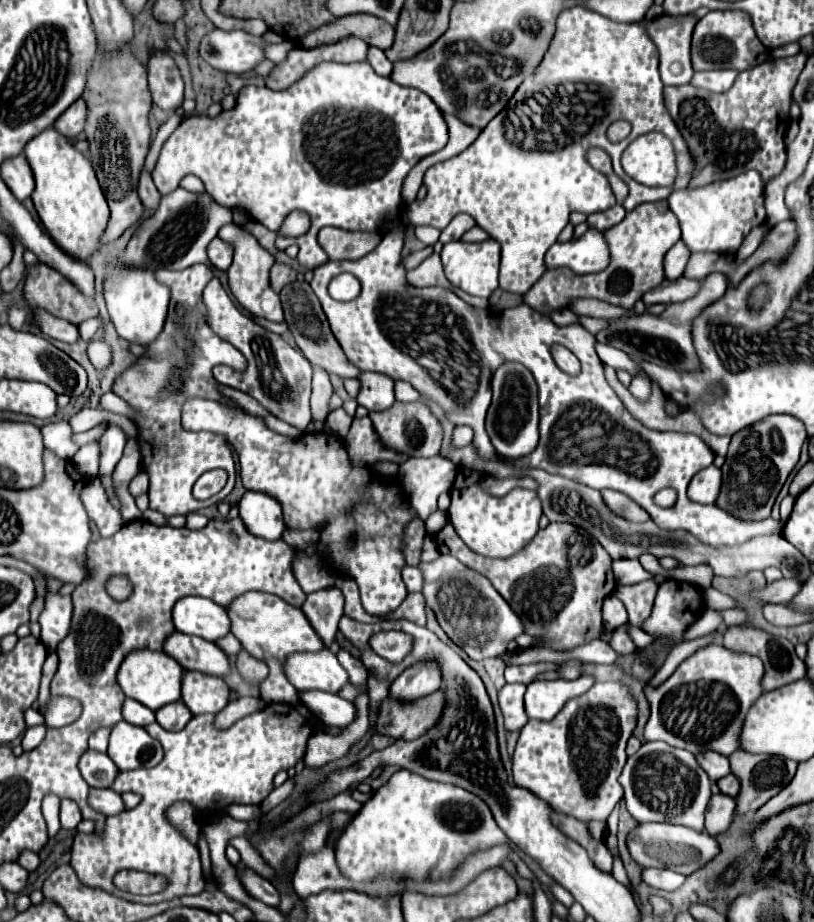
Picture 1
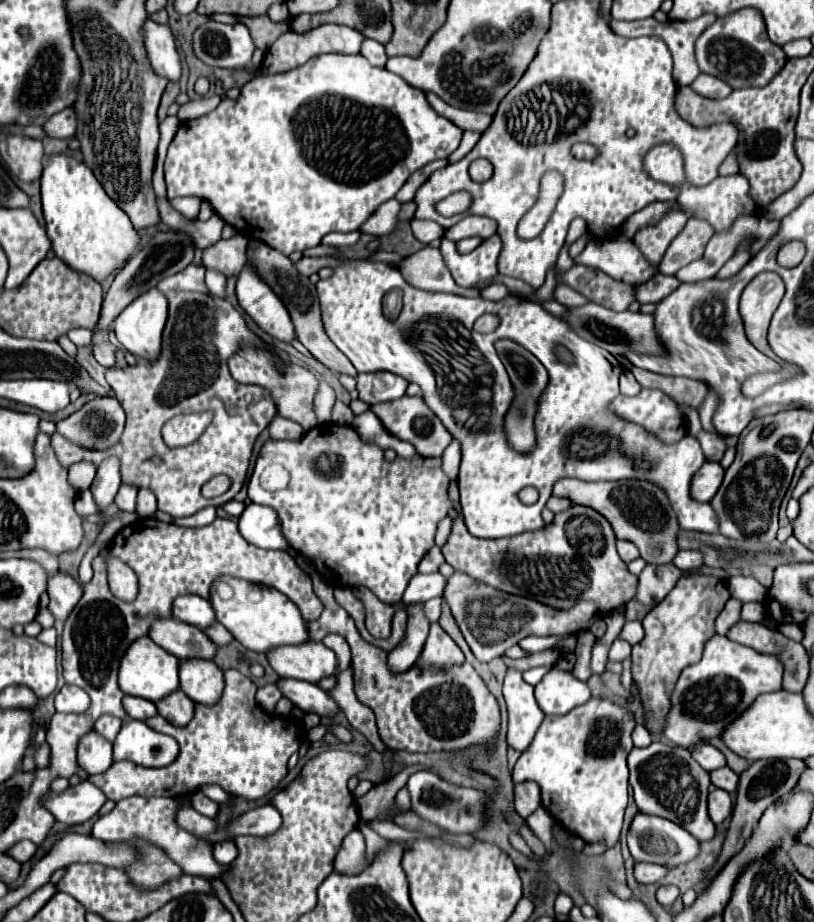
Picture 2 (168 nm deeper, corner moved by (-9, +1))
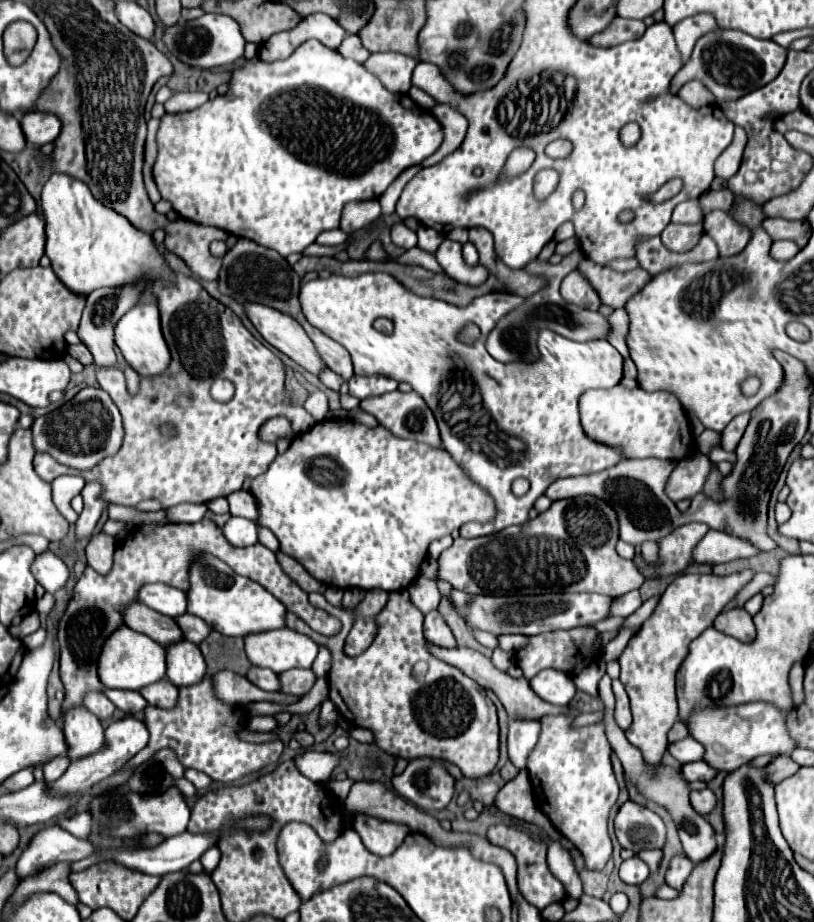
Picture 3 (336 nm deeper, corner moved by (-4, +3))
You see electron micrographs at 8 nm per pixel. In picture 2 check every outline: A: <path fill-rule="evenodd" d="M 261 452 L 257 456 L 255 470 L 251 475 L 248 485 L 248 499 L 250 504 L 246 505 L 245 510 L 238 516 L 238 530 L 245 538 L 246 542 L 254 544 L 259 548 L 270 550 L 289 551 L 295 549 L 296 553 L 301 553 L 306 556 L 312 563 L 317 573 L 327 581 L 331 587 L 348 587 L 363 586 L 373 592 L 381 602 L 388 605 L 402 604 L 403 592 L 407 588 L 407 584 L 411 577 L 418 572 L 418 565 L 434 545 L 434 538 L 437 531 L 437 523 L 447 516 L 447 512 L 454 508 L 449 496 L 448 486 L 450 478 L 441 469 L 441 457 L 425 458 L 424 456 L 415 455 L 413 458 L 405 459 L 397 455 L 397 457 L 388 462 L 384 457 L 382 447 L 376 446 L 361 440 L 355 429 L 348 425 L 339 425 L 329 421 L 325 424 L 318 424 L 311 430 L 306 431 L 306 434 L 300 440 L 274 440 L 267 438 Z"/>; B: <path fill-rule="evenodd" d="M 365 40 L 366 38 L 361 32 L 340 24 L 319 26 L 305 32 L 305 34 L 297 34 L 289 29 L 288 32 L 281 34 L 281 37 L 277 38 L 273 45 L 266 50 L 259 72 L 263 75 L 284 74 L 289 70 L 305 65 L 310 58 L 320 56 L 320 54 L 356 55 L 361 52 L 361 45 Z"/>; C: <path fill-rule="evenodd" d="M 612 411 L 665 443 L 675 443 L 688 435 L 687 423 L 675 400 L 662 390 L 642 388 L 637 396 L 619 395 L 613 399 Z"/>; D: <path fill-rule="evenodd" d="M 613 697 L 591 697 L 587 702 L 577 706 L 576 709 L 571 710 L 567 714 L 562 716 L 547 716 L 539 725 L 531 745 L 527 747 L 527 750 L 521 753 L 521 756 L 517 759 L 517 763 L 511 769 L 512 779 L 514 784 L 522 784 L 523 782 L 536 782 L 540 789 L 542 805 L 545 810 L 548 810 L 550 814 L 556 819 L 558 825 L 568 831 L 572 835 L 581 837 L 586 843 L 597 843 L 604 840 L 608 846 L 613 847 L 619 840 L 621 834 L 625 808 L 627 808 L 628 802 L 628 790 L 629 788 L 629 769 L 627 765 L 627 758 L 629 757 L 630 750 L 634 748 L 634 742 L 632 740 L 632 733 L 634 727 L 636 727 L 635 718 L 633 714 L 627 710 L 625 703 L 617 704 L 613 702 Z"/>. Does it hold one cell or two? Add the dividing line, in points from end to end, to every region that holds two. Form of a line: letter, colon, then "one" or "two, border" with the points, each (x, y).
A: two, border (250, 502), (269, 505), (276, 512), (280, 523), (280, 530), (291, 547)
B: one
C: one
D: one

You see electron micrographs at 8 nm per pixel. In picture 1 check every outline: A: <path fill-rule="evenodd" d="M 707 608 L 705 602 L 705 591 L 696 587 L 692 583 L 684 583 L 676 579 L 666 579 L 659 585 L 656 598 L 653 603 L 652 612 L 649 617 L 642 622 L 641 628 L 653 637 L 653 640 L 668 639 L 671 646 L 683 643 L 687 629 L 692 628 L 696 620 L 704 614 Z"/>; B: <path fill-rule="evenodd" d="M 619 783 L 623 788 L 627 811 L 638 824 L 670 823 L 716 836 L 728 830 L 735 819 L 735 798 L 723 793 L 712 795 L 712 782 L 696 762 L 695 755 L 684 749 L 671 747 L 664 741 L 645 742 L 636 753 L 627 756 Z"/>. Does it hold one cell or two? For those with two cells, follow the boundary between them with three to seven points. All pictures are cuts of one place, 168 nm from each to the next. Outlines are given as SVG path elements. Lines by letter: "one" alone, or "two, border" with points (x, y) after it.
A: one
B: two, border (711, 794), (704, 813), (704, 830)

